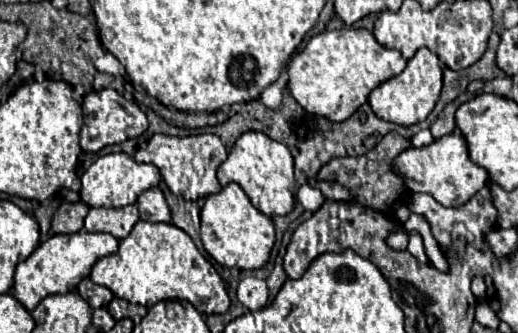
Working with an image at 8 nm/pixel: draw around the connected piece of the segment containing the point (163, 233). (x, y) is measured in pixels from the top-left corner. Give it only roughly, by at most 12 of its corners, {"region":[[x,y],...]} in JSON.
{"region":[[138,220],[90,280],[148,308],[230,306],[216,268],[174,224]]}

